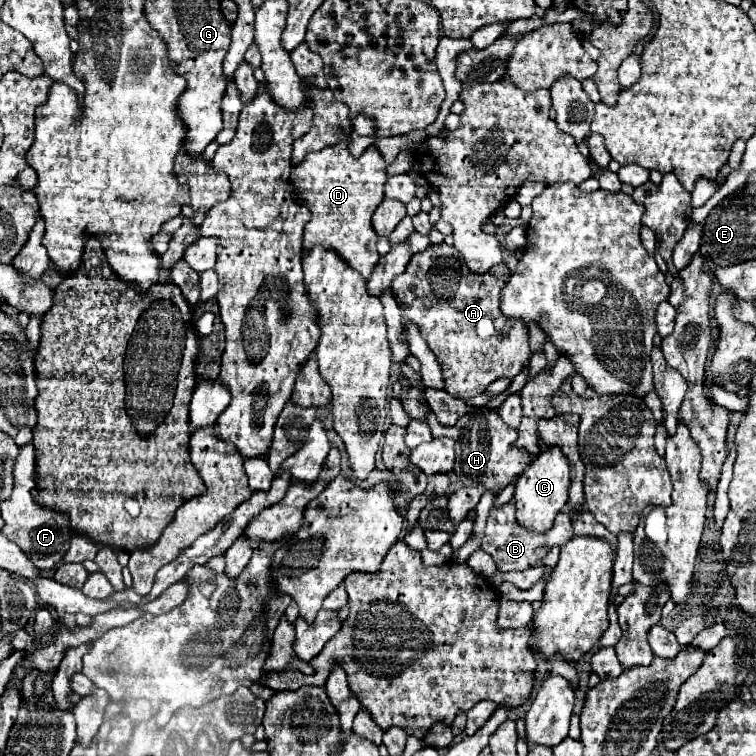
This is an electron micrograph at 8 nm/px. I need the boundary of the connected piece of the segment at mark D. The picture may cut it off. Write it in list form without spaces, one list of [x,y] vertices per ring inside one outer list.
[[[342,131],[342,139],[334,145],[328,145],[320,151],[306,153],[304,161],[292,167],[292,181],[298,193],[306,197],[312,217],[304,229],[304,251],[314,245],[324,245],[334,249],[346,259],[350,267],[360,271],[366,279],[376,267],[380,255],[376,251],[378,235],[372,227],[374,209],[384,199],[384,183],[388,179],[386,161],[376,145],[370,145],[358,159],[350,153],[350,133]]]

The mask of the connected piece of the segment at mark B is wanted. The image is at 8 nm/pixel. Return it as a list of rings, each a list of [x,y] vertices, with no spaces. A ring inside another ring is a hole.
[[[506,503],[506,505],[490,509],[486,533],[484,533],[484,539],[482,539],[482,549],[488,555],[492,555],[492,559],[498,565],[498,571],[526,571],[526,569],[530,569],[534,565],[540,565],[542,559],[548,555],[548,551],[554,545],[564,545],[572,537],[574,537],[574,533],[572,533],[572,525],[570,525],[570,515],[568,513],[560,511],[556,515],[556,519],[554,519],[554,525],[546,533],[536,533],[532,529],[522,527],[516,521],[516,505],[514,503]]]

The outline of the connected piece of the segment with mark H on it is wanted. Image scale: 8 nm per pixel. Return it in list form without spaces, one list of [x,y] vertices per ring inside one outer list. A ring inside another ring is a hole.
[[[478,407],[470,413],[466,413],[464,417],[460,417],[454,427],[438,425],[430,417],[430,429],[432,429],[434,437],[450,437],[456,441],[454,473],[458,475],[458,479],[464,485],[478,485],[480,483],[486,489],[502,489],[532,463],[532,457],[528,453],[524,453],[524,449],[516,447],[516,439],[518,439],[516,429],[506,425],[496,409]]]

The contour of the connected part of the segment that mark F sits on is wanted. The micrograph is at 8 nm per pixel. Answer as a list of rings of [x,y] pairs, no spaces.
[[[26,443],[20,447],[20,455],[14,463],[14,491],[10,495],[10,501],[2,503],[2,519],[4,519],[2,533],[10,541],[14,541],[22,551],[26,551],[26,555],[34,561],[38,569],[54,569],[64,559],[64,553],[70,547],[72,537],[70,519],[62,511],[42,507],[34,501],[32,489],[36,487],[36,477],[38,471],[36,471],[34,445]]]

